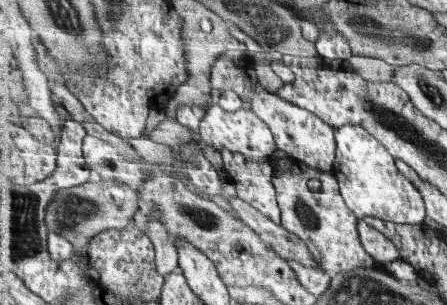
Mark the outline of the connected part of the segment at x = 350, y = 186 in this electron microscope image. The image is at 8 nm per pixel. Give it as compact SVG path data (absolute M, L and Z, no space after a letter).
M348 124L336 131L336 165L332 173L340 182L340 190L359 220L374 217L393 223L423 224L428 216L424 195L412 180L399 171L396 158L375 136L363 127Z

